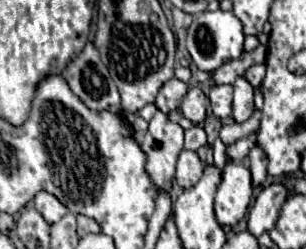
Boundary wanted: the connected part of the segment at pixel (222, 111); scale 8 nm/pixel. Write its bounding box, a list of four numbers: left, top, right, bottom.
[209,85,233,119]

